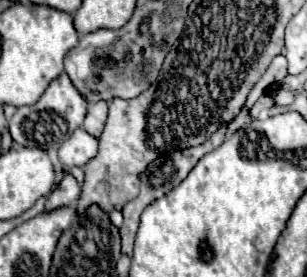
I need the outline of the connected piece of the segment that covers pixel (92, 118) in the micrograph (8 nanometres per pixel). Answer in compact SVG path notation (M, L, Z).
M106 102L90 104L82 128L84 128L88 134L92 134L94 138L98 138L98 136L102 134L104 124L106 124L106 116L108 116L108 104L106 104Z

